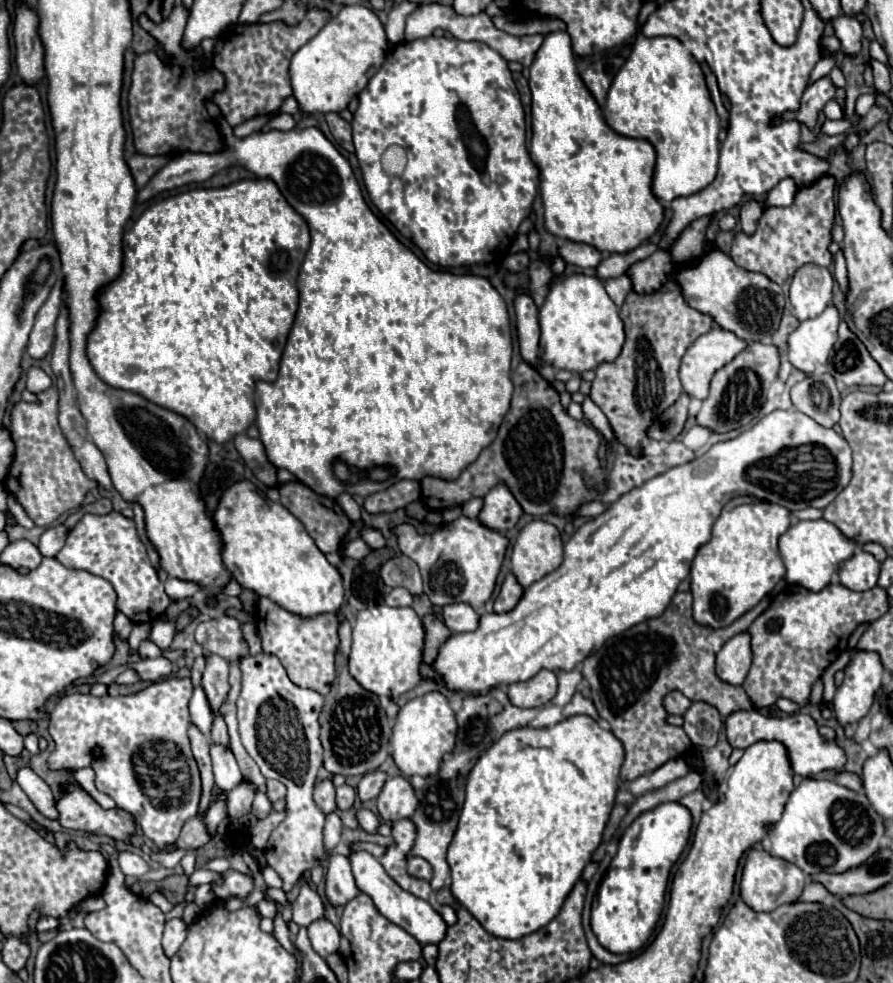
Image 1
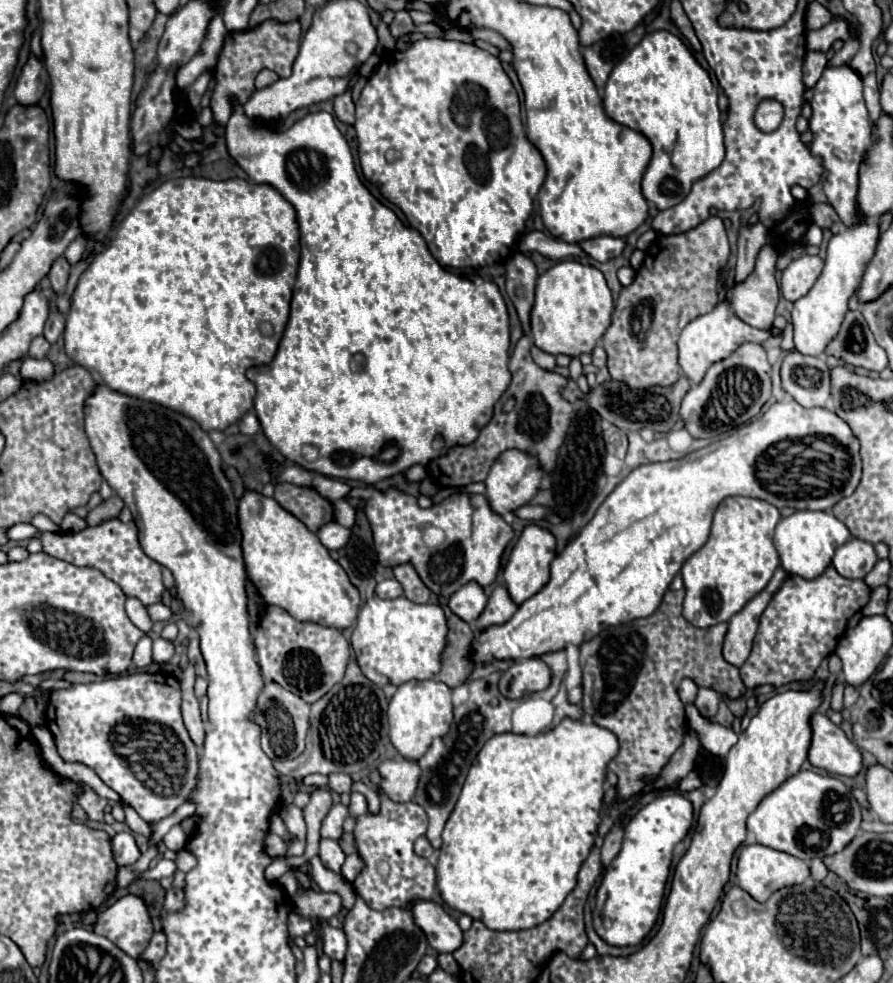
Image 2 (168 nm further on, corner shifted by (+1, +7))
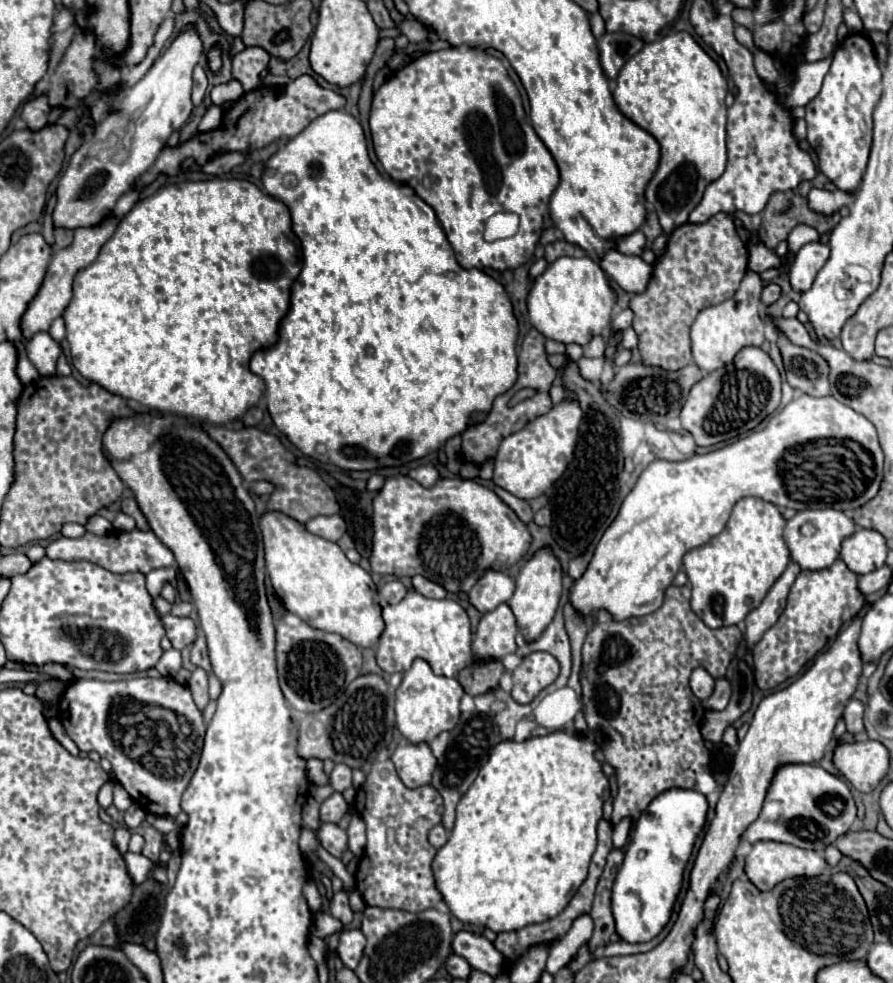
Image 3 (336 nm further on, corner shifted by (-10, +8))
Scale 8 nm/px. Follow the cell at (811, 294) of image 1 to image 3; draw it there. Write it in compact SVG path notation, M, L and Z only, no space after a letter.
M821 242L805 244L797 252L797 260L795 260L793 268L789 270L791 288L795 292L809 290L815 276L817 276L817 272L825 266L827 258L829 258L829 246L827 244L821 244Z

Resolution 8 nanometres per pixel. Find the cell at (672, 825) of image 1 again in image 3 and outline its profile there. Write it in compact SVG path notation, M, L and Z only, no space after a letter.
M667 790L653 798L639 816L629 838L623 866L613 884L613 918L617 934L625 942L653 940L671 918L675 898L681 890L683 870L693 852L697 834L707 818L707 800L695 790Z

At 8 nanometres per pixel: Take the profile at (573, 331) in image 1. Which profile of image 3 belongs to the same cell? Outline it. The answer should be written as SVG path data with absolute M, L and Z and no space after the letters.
M589 256L557 258L531 286L527 308L531 324L549 340L561 344L585 346L593 336L599 336L611 322L611 310L617 302L617 292L609 284L607 274Z

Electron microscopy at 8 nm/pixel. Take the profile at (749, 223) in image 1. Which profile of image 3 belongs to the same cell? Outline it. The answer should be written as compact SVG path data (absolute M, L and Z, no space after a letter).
M749 270L733 298L699 312L697 320L691 326L691 346L693 346L693 362L703 372L709 374L725 364L731 364L735 354L745 346L761 346L765 342L765 336L763 336L765 326L759 316L761 288L763 288L761 274Z

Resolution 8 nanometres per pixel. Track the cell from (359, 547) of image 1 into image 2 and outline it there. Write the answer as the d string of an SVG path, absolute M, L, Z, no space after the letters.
M334 521L332 523L326 523L324 527L320 527L320 531L316 535L320 537L322 545L328 547L328 549L340 549L350 539L350 531L346 527L342 527L342 525L334 523Z

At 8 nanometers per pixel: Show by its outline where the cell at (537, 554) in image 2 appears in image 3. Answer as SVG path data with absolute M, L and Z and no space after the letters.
M549 546L537 550L533 558L527 560L527 564L521 568L521 572L515 578L515 592L509 600L509 606L517 618L519 630L525 640L537 640L539 634L551 624L555 610L559 606L563 594L563 572L561 572L561 562L553 554Z

